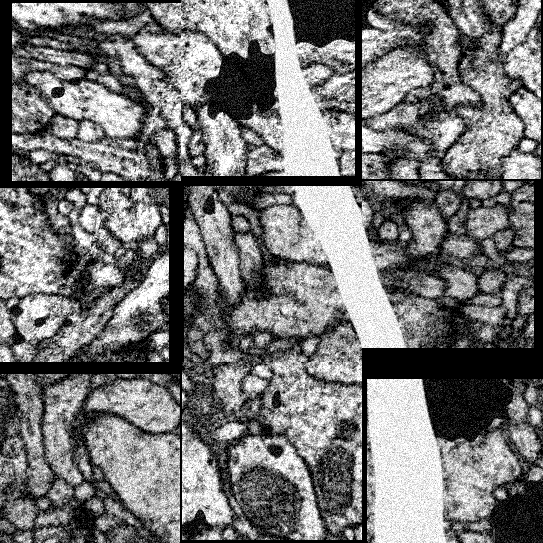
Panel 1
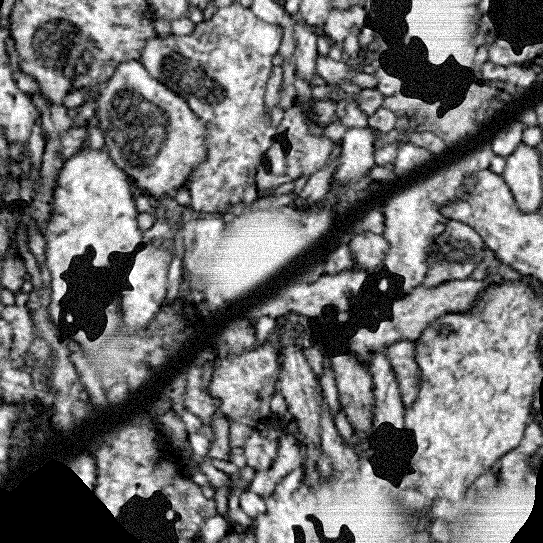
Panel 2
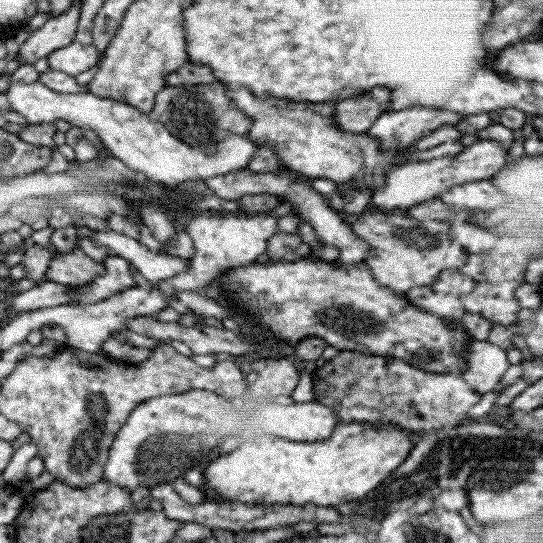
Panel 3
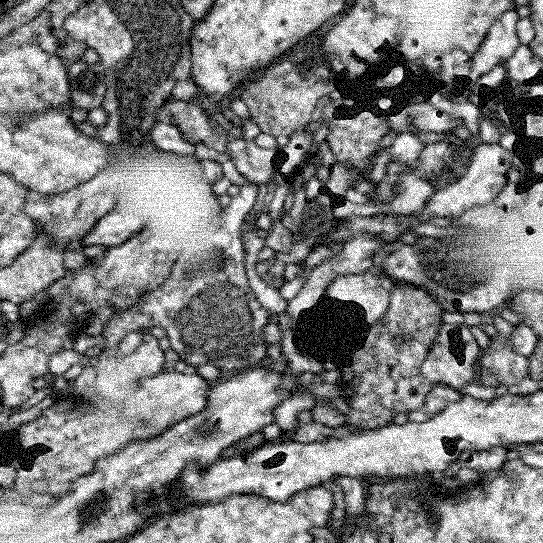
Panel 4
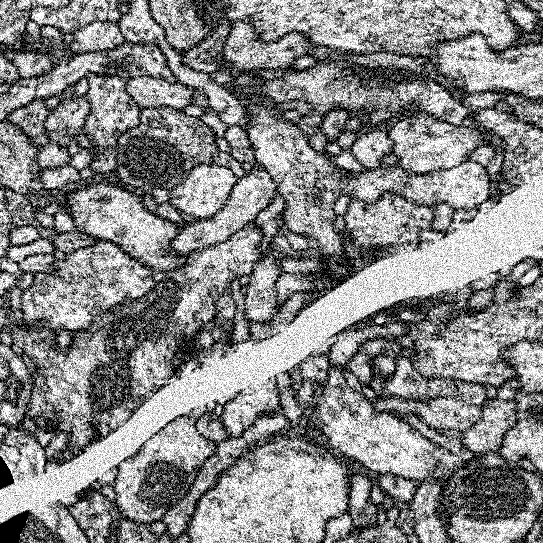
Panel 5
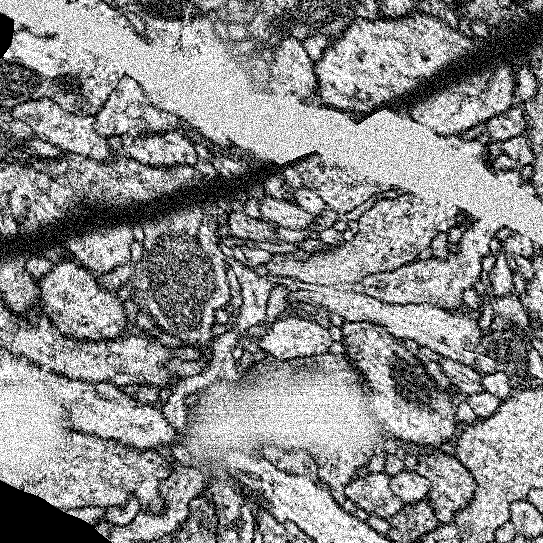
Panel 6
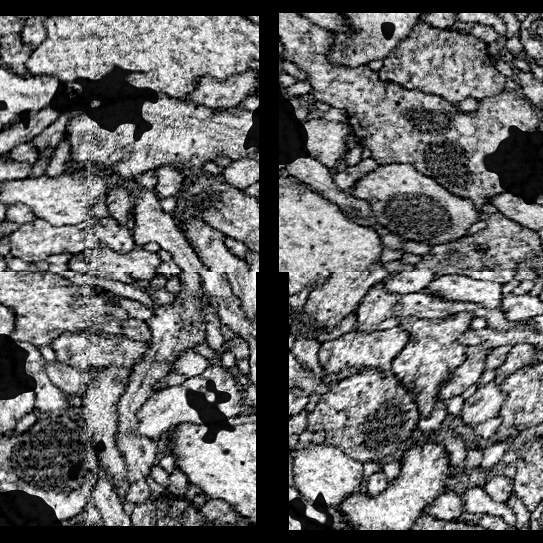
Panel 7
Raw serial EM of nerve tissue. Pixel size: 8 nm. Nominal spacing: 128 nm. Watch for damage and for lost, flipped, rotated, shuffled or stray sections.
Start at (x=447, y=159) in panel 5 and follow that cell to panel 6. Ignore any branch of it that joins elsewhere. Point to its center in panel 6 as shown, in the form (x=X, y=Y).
(x=73, y=300)

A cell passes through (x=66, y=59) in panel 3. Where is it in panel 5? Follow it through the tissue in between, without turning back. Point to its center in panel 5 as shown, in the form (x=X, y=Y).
(x=98, y=36)

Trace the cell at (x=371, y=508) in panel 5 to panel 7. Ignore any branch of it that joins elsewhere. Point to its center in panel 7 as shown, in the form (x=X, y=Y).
(x=177, y=487)

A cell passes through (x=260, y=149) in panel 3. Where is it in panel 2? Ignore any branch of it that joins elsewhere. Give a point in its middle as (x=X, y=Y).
(x=337, y=293)

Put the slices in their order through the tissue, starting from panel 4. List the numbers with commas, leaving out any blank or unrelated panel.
4, 6, 5, 7, 1, 2, 3

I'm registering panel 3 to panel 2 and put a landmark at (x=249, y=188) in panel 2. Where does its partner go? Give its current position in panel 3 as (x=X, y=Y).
(x=207, y=353)

